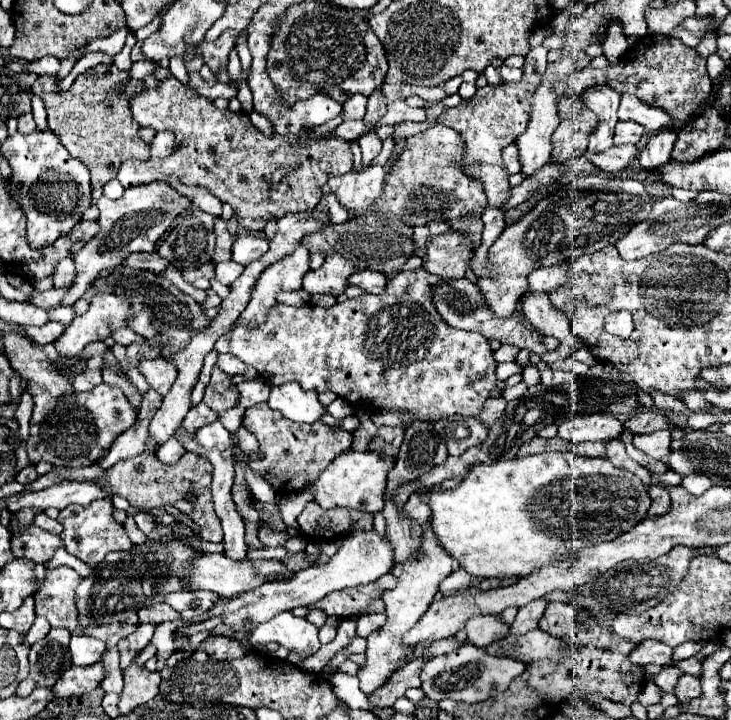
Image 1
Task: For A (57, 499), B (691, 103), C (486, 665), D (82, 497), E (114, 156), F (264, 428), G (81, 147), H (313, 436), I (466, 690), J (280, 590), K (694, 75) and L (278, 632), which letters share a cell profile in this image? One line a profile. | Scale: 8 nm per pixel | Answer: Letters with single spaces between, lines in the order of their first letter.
A D
B K
C I
E G
F H
J
L

